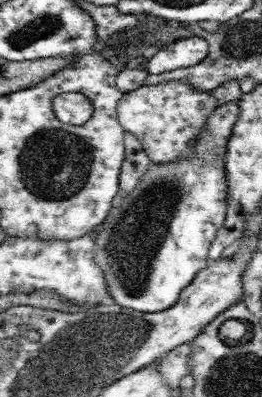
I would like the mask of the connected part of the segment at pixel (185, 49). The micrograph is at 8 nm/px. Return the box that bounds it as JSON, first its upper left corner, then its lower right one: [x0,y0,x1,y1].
[148,37,209,75]

